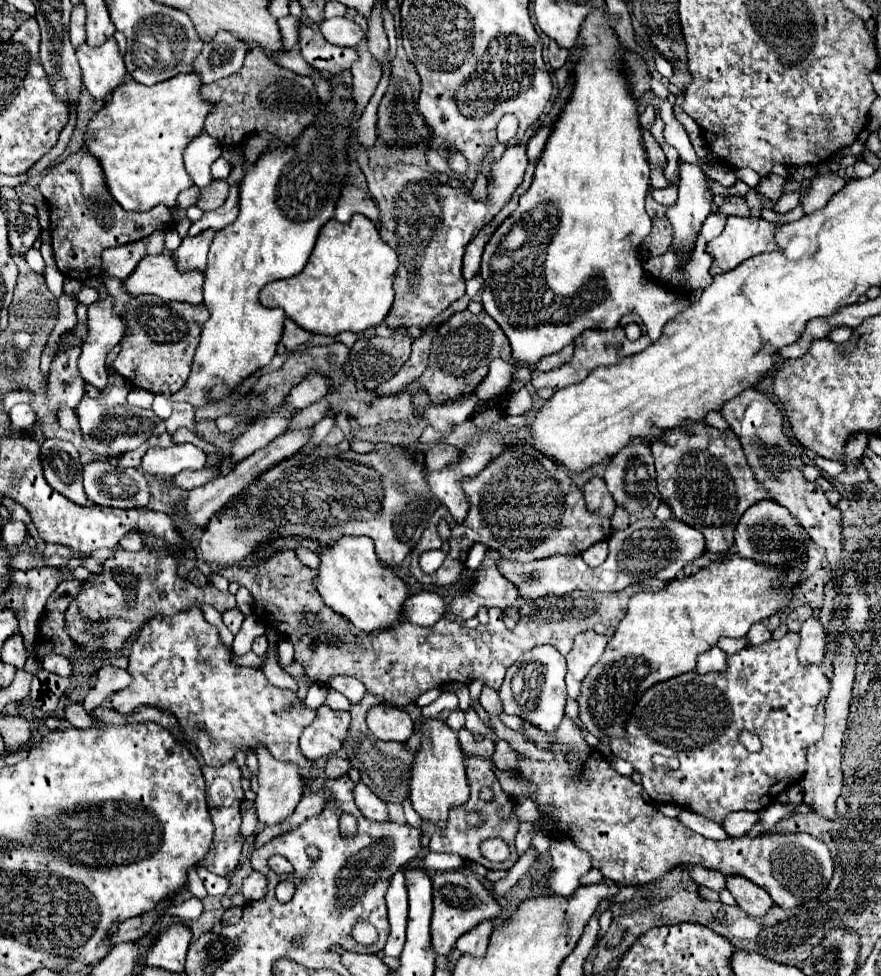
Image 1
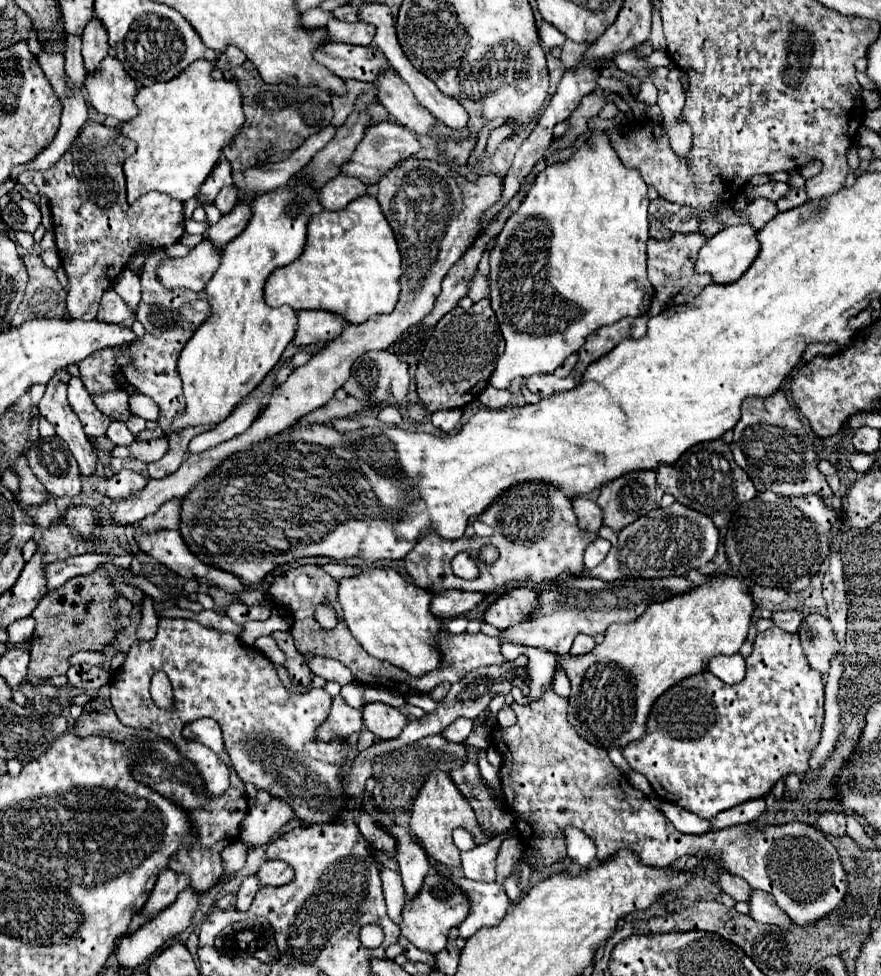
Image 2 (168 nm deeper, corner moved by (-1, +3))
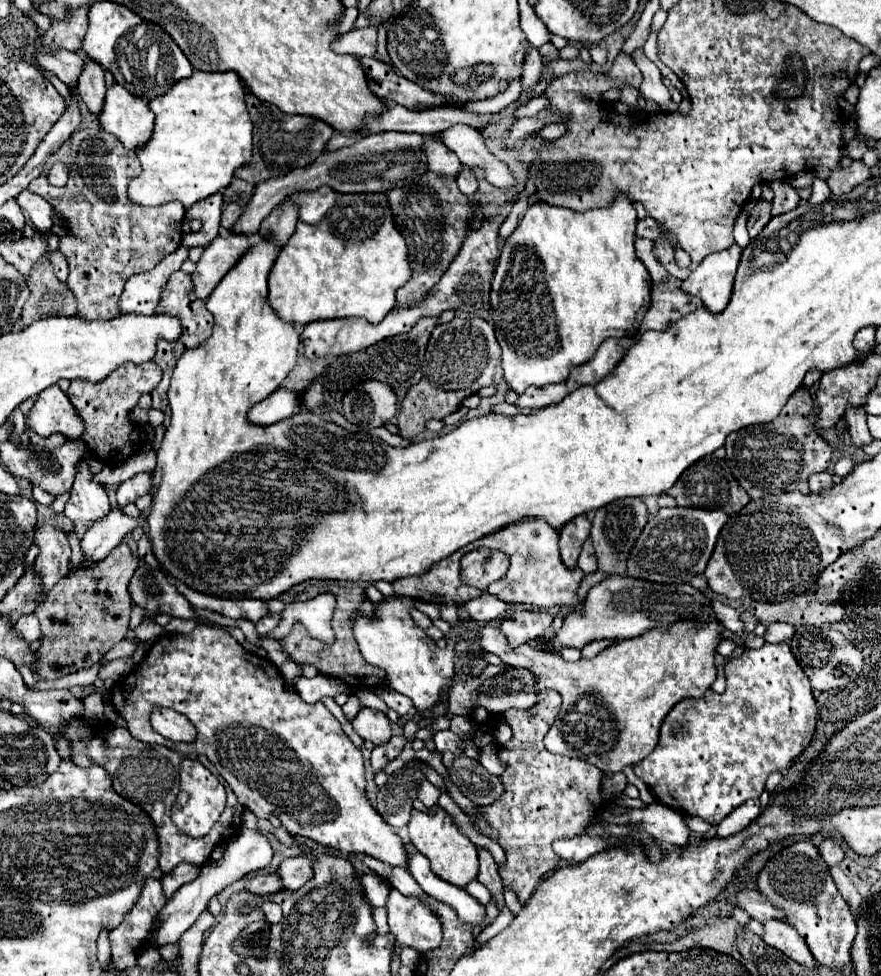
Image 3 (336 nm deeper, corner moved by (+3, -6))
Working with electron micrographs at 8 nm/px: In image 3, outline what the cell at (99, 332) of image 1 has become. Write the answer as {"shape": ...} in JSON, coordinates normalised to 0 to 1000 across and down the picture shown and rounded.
{"shape":[[[203,253],[201,257],[190,261],[174,278],[149,282],[135,306],[135,321],[174,323],[183,304],[183,294],[187,292],[187,288],[196,278],[205,276],[205,269],[212,263],[215,263],[215,253]]]}

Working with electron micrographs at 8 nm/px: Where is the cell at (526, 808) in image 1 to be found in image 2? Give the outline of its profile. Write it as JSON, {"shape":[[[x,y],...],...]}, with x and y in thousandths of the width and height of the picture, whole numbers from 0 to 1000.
{"shape":[[[491,791],[487,795],[487,799],[482,801],[482,805],[478,807],[476,816],[471,818],[469,830],[467,830],[467,844],[464,844],[467,852],[473,857],[473,861],[482,867],[482,873],[494,881],[501,883],[505,887],[519,889],[523,887],[523,879],[521,879],[521,871],[514,865],[512,852],[516,848],[528,848],[530,852],[535,852],[539,865],[548,865],[553,861],[551,852],[546,850],[546,846],[541,844],[535,826],[528,822],[528,818],[523,816],[523,811],[516,807],[516,803],[512,801],[507,791]]]}

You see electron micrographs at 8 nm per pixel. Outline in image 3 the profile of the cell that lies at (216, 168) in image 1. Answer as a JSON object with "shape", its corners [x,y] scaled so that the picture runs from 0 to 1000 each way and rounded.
{"shape":[[[242,198],[235,204],[221,208],[219,212],[212,214],[210,218],[210,226],[228,226],[228,237],[226,239],[217,239],[212,243],[208,243],[208,251],[237,251],[246,239],[249,239],[249,222],[251,222],[251,212],[253,212],[253,200],[251,198]]]}

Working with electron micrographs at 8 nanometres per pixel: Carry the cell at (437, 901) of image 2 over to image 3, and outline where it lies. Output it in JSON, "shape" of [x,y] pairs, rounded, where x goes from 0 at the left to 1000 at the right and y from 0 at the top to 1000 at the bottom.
{"shape":[[[444,911],[439,935],[442,952],[455,968],[467,970],[473,976],[485,976],[501,968],[501,942],[478,921],[460,919],[451,911]]]}

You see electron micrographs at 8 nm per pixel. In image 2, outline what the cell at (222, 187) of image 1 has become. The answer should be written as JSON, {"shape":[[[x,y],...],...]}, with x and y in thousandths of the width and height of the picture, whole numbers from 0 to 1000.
{"shape":[[[255,191],[255,193],[249,197],[249,201],[246,201],[246,205],[244,205],[244,211],[249,213],[251,219],[260,219],[260,217],[264,215],[267,207],[269,207],[269,193],[267,193],[267,191]]]}

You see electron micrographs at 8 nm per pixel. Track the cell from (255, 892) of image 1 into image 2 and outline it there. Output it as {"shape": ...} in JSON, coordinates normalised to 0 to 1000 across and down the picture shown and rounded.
{"shape":[[[303,881],[292,893],[292,898],[296,902],[296,908],[321,908],[333,902],[335,893],[321,881]]]}

